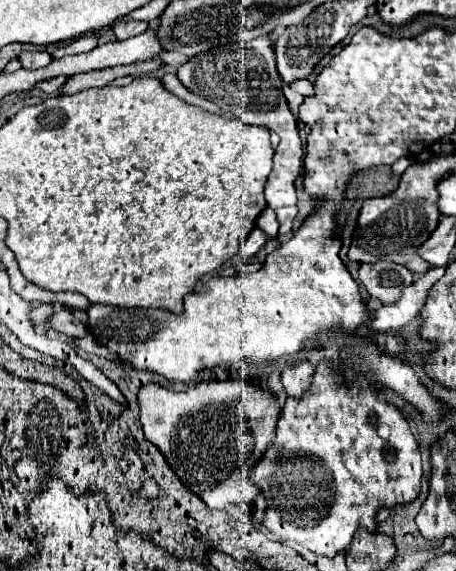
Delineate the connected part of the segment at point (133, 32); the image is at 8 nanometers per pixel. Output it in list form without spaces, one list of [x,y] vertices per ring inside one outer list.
[[[126,22],[126,24],[116,24],[114,34],[116,34],[116,40],[126,40],[146,32],[146,28],[148,28],[146,22]]]

